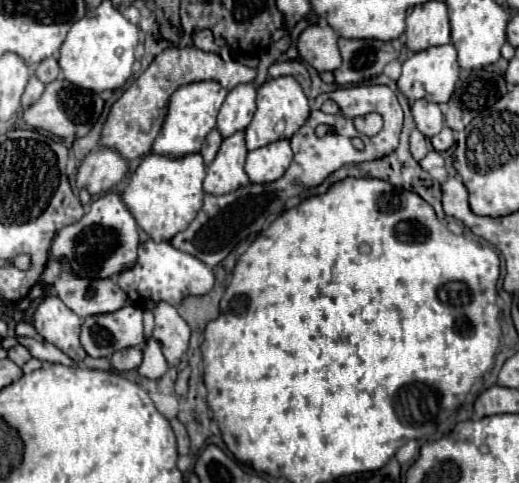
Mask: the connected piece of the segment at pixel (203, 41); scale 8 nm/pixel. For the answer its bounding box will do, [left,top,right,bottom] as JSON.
[193,30,217,52]

